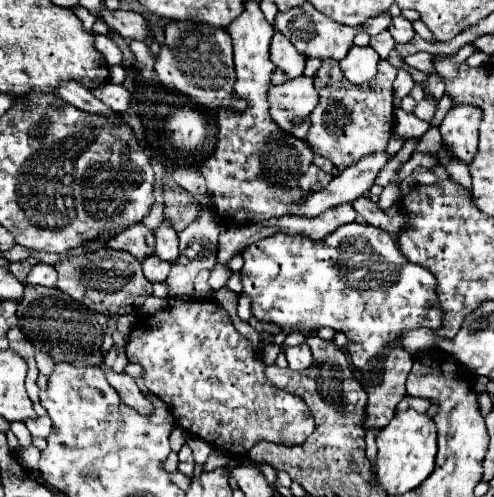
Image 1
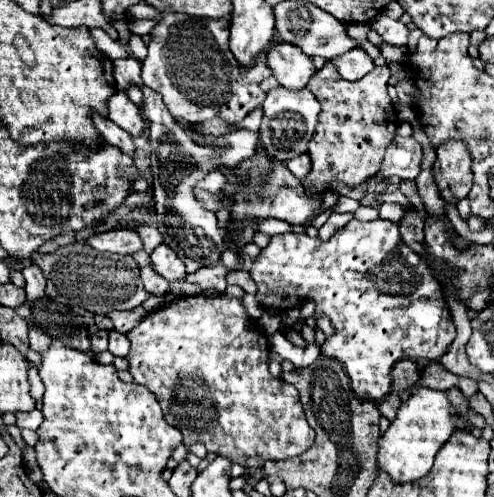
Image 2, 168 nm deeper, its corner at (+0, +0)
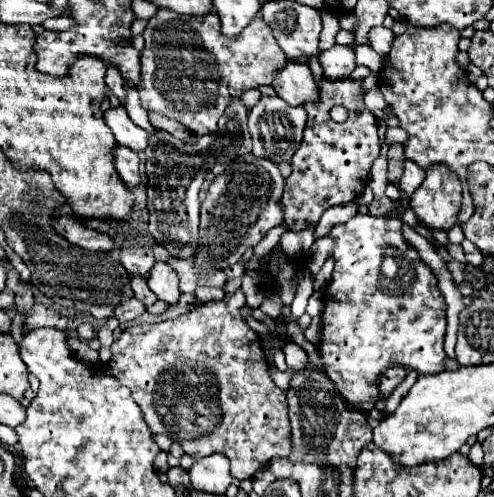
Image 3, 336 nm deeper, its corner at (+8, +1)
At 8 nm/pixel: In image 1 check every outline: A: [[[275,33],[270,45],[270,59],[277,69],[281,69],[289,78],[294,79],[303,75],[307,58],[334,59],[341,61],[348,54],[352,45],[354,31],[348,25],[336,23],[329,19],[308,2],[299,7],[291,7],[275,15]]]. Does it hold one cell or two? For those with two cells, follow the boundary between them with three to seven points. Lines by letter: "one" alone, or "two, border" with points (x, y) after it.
A: two, border (275, 30), (282, 34), (306, 58)

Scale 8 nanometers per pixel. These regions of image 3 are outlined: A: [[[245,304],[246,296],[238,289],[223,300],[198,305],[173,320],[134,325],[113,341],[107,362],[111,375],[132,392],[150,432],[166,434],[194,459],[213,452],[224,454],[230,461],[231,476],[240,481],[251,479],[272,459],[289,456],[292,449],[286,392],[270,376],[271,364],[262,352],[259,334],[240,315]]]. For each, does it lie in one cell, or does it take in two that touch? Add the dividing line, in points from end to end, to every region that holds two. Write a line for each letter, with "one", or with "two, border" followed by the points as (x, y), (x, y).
A: one

